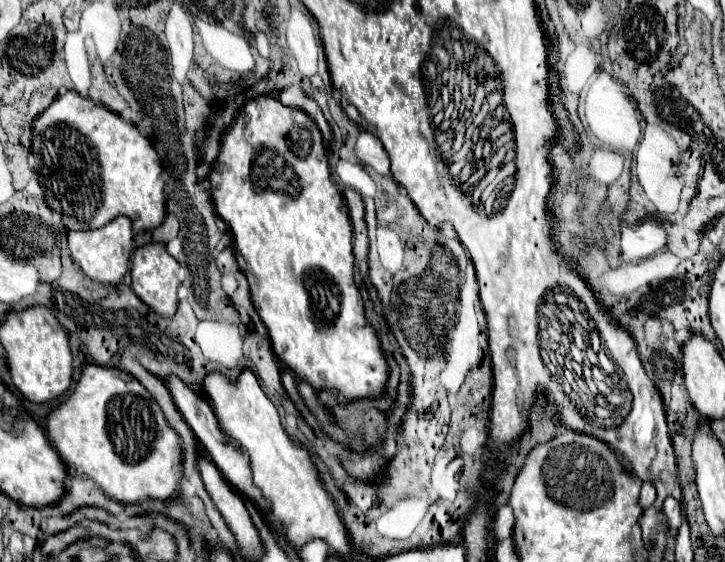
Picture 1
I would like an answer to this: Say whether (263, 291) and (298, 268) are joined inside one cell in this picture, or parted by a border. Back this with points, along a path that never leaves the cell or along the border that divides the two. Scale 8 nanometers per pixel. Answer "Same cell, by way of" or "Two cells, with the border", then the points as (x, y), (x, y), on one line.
Same cell, by way of (284, 295)

